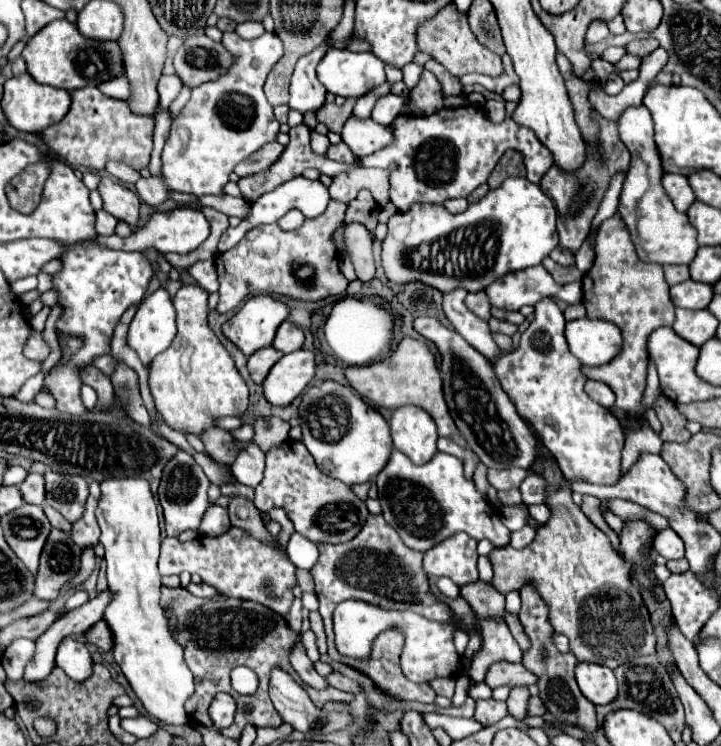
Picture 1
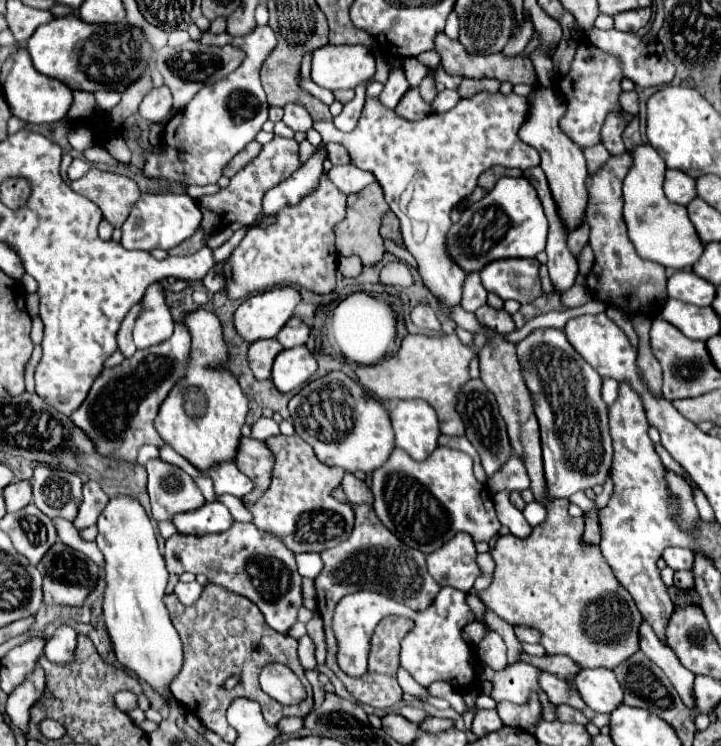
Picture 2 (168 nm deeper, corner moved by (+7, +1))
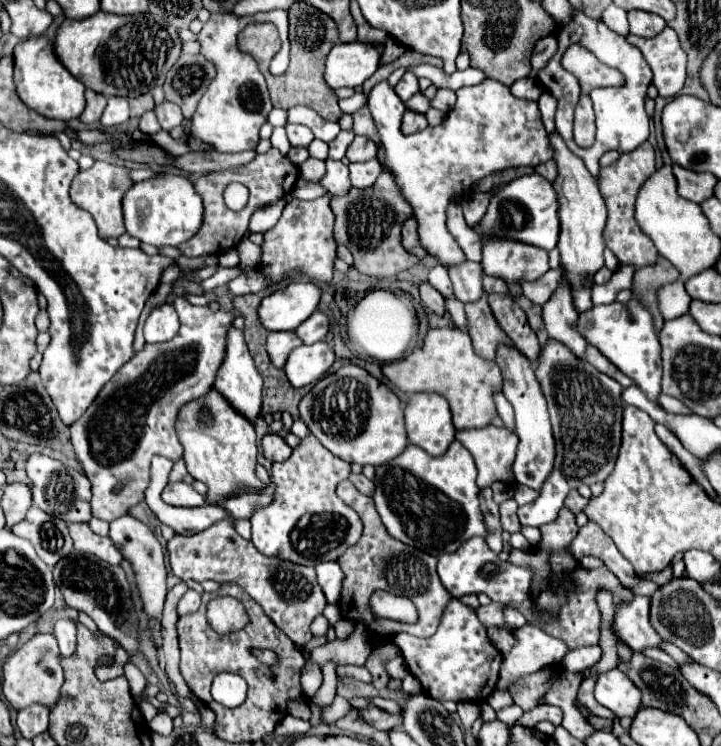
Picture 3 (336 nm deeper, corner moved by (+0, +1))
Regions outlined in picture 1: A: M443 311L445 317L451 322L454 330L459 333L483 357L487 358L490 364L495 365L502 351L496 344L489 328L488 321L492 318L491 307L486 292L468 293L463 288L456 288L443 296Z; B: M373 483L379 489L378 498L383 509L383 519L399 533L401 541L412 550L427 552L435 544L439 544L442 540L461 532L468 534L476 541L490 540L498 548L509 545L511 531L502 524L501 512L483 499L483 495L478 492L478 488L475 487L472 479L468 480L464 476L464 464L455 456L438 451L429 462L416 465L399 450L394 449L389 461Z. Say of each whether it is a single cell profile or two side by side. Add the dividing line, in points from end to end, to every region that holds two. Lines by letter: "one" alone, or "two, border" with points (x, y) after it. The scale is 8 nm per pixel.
A: two, border (468, 293), (464, 297), (463, 302), (465, 305), (478, 317), (487, 321)
B: one

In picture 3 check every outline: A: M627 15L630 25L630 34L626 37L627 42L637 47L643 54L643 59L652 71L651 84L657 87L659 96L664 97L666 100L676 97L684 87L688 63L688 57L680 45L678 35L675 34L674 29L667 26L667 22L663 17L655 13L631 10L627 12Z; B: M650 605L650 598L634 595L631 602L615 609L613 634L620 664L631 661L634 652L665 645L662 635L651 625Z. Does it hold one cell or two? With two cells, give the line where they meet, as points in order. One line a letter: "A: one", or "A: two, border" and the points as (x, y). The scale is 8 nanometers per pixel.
A: two, border (666, 25), (657, 34), (650, 37), (630, 34)
B: two, border (615, 636), (618, 636), (633, 652)

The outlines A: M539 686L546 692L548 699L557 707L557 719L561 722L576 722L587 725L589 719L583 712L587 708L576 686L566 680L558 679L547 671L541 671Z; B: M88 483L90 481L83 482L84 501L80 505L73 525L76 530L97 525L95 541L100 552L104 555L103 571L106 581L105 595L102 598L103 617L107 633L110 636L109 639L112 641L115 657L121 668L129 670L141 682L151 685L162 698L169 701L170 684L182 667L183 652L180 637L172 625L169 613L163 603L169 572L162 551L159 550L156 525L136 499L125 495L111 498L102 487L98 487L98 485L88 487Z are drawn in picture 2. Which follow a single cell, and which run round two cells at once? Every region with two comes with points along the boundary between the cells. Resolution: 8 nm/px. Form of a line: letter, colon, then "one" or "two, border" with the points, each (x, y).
A: two, border (556, 705), (560, 703), (568, 704), (573, 708), (582, 710)
B: two, border (110, 497), (97, 517), (96, 524)

